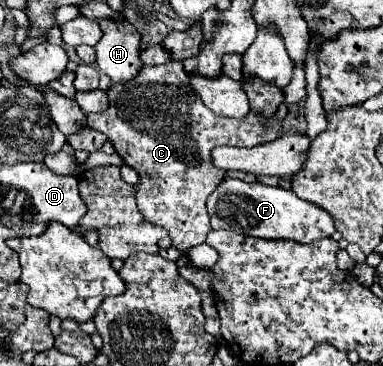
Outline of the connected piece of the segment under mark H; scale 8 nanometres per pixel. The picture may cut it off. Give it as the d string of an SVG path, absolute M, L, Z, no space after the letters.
M97 19L103 37L95 45L97 65L111 77L111 83L133 79L141 71L141 35L127 19Z

